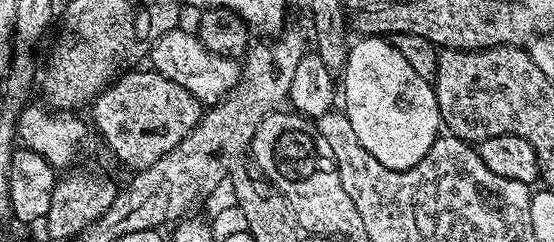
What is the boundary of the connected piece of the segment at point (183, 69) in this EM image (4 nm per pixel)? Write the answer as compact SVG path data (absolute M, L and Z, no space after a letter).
M182 29L167 30L153 39L148 55L149 65L157 74L180 84L180 88L203 104L222 101L242 81L243 67L239 59L225 58L212 52L198 39L197 33L190 31L189 34Z

